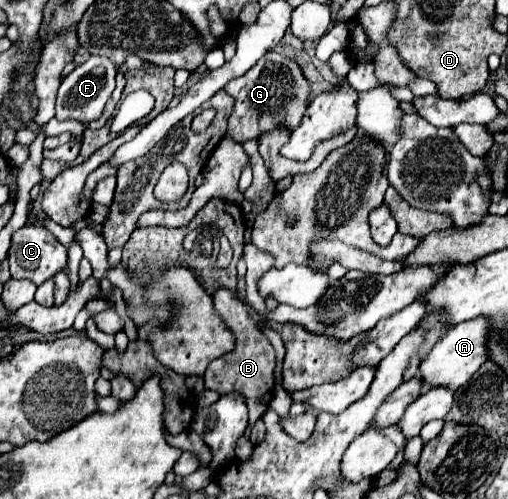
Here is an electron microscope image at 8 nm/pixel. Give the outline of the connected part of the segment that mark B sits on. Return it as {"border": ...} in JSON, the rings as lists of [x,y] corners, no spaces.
{"border":[[[219,287],[213,295],[215,311],[221,313],[225,323],[229,323],[229,329],[237,337],[237,347],[229,355],[223,355],[221,359],[215,359],[209,363],[205,371],[205,387],[213,389],[221,395],[241,391],[247,397],[247,407],[249,407],[249,425],[253,427],[255,421],[267,411],[269,401],[273,397],[273,371],[275,371],[275,349],[271,347],[269,339],[261,333],[257,321],[245,311],[241,301],[233,297],[229,289]]]}

